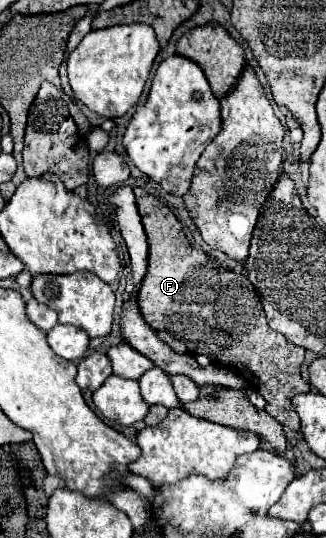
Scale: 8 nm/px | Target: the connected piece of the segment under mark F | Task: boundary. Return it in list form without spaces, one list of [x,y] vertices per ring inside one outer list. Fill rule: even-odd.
[[[134,188],[134,194],[148,236],[148,270],[138,290],[138,306],[146,324],[170,332],[186,344],[190,354],[204,354],[212,362],[242,372],[248,384],[264,396],[264,410],[282,426],[298,432],[300,420],[292,408],[292,396],[310,392],[310,384],[300,376],[304,348],[288,342],[268,326],[242,262],[234,262],[216,250],[210,256],[194,248],[168,206],[142,188]]]

